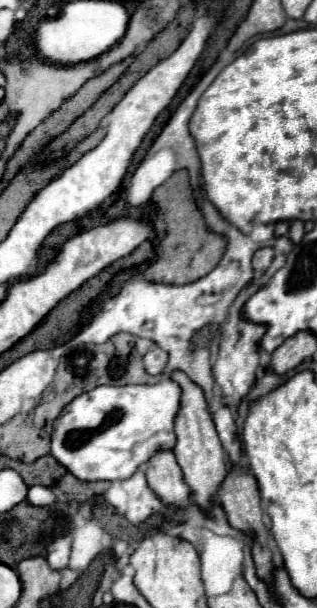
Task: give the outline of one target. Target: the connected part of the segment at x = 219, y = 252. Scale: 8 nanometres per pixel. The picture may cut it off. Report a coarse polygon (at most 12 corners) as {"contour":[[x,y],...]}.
{"contour":[[175,171],[151,201],[163,213],[153,283],[187,285],[215,269],[225,237],[211,233]]}

